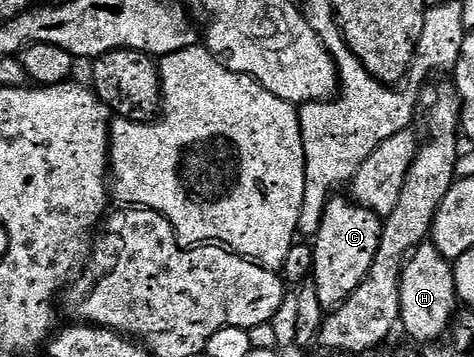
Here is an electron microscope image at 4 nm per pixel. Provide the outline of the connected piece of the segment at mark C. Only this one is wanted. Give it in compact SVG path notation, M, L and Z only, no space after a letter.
M329 199L320 228L314 237L314 266L311 279L316 282L318 298L325 310L331 310L350 298L354 290L366 278L370 266L374 262L374 254L378 254L378 242L382 227L381 217L368 208L361 208L351 199Z

